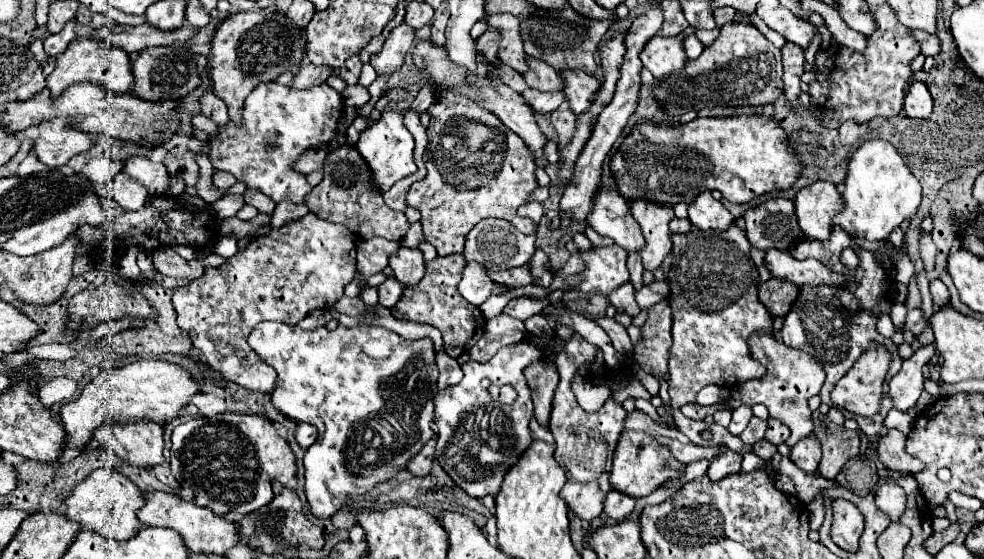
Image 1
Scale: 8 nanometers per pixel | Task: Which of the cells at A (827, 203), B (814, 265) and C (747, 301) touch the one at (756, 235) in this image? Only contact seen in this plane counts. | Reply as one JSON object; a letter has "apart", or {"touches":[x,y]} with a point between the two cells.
{"A":{"touches":[797,219]},"B":{"touches":[778,249]},"C":{"touches":[748,238]}}

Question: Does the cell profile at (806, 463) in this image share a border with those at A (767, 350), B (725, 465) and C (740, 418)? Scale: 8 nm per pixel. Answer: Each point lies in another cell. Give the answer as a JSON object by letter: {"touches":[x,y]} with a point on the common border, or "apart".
{"A":{"touches":[801,439]},"B":"apart","C":"apart"}

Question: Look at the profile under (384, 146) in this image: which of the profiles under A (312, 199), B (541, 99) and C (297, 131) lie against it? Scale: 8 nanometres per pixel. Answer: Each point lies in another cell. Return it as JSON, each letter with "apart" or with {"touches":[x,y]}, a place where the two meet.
{"A":{"touches":[368,171]},"B":"apart","C":"apart"}

